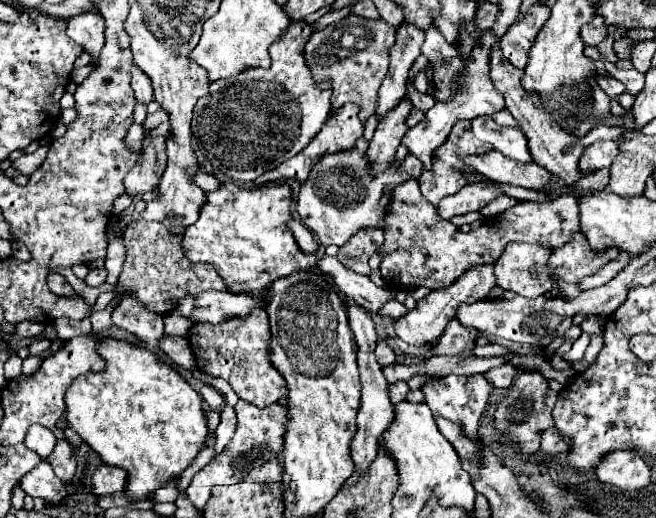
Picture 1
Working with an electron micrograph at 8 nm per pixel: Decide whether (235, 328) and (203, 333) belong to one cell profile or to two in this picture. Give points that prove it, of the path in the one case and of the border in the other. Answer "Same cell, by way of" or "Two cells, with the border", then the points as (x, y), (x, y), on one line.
Same cell, by way of (220, 339)

